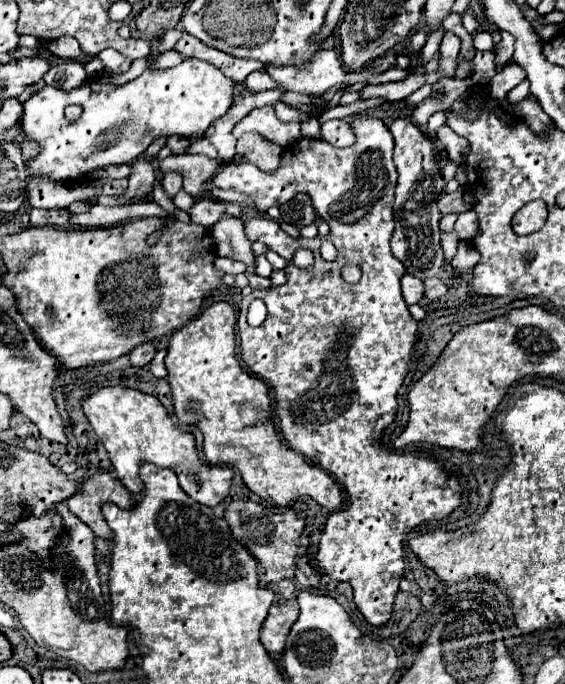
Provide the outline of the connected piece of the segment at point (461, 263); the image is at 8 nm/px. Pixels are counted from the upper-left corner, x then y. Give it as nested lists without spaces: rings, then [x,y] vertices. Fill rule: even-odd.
[[[461,242],[455,258],[451,260],[453,270],[471,270],[479,262],[479,252],[469,242]]]

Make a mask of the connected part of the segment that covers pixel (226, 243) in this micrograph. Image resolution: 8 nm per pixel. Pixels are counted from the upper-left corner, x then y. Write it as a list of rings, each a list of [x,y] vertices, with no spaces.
[[[225,214],[217,224],[211,226],[217,256],[239,260],[247,266],[247,274],[255,274],[255,254],[251,242],[243,232],[243,220]]]

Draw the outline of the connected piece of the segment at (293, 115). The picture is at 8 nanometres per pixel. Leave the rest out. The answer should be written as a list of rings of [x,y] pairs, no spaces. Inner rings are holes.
[[[277,102],[275,104],[275,112],[277,112],[277,116],[281,118],[281,120],[285,120],[285,122],[291,122],[291,120],[295,120],[295,122],[303,122],[305,118],[299,118],[301,114],[299,114],[299,110],[297,108],[293,108],[293,106],[289,106],[289,104],[285,104],[285,102]]]

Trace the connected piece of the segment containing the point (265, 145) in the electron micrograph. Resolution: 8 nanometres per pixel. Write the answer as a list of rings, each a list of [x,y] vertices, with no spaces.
[[[249,132],[237,140],[237,158],[239,162],[251,162],[263,172],[273,174],[281,164],[283,148],[265,140],[261,134]]]

